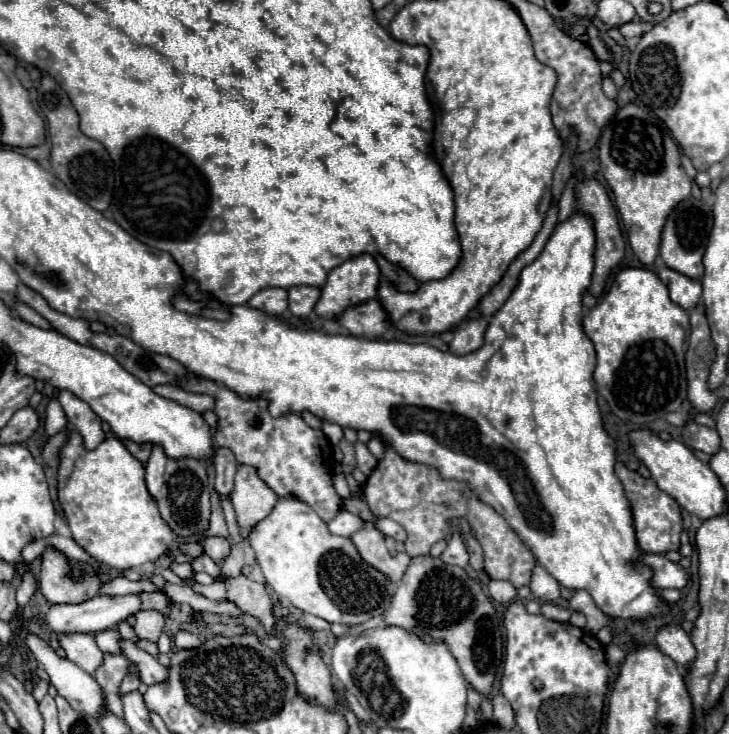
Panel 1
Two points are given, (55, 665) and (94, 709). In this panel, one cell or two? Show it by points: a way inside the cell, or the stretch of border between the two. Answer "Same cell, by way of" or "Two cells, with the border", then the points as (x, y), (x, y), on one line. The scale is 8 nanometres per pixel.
Same cell, by way of (76, 686)

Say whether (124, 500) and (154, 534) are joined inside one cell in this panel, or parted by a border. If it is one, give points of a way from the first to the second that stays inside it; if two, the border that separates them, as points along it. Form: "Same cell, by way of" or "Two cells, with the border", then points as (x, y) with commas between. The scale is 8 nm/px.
Same cell, by way of (143, 517)

